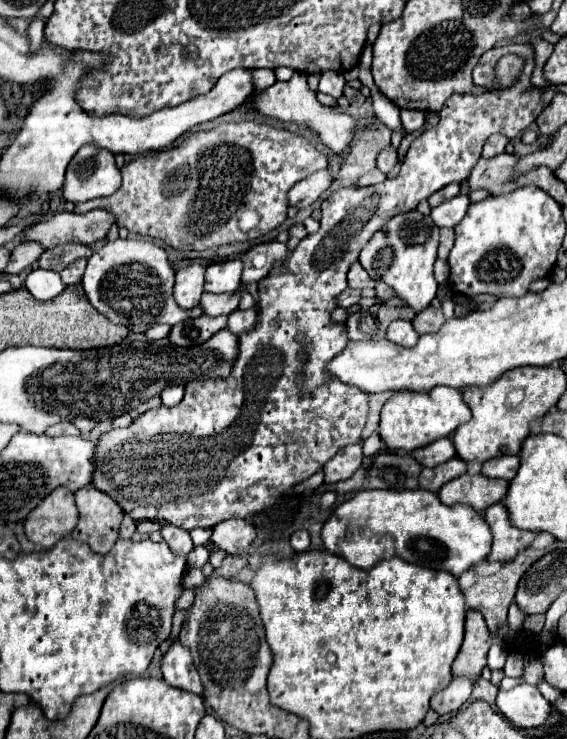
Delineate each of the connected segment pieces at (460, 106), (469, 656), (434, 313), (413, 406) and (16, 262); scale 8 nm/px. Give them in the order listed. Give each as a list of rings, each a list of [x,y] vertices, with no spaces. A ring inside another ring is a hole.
[[[508,44],[508,46],[500,46],[500,48],[490,48],[482,58],[480,62],[476,64],[474,72],[472,72],[472,80],[476,86],[482,86],[482,84],[492,84],[494,82],[494,66],[496,62],[500,60],[500,56],[504,54],[520,54],[526,58],[526,70],[522,72],[520,80],[512,86],[512,88],[506,88],[506,90],[488,90],[484,94],[468,94],[468,96],[450,96],[444,104],[444,108],[438,112],[438,124],[432,128],[432,130],[426,130],[420,138],[416,138],[408,152],[406,152],[406,160],[402,162],[402,168],[398,172],[396,178],[386,178],[382,184],[376,184],[376,186],[344,186],[344,188],[338,188],[334,190],[324,202],[322,202],[322,220],[320,220],[320,230],[316,234],[308,234],[298,246],[296,250],[292,250],[292,256],[288,256],[288,264],[284,264],[284,268],[280,268],[280,272],[276,272],[276,276],[268,276],[268,280],[260,280],[258,284],[258,320],[252,328],[252,332],[244,332],[240,334],[240,356],[236,358],[236,364],[230,372],[230,376],[226,380],[206,380],[206,378],[196,378],[192,382],[186,384],[186,392],[184,392],[184,398],[180,404],[168,408],[168,406],[158,406],[158,408],[152,408],[152,410],[146,410],[144,414],[140,414],[138,418],[134,418],[134,422],[126,428],[112,428],[108,430],[106,434],[102,434],[96,442],[96,472],[92,474],[92,484],[94,488],[102,490],[104,494],[108,494],[112,500],[116,500],[122,510],[132,516],[132,520],[136,522],[142,522],[142,520],[154,520],[154,522],[168,522],[168,524],[174,524],[178,528],[184,528],[184,530],[194,530],[194,528],[214,528],[216,524],[228,520],[228,518],[248,518],[248,516],[254,516],[254,514],[260,514],[262,510],[274,506],[276,502],[280,502],[296,484],[308,480],[312,474],[316,474],[340,448],[348,446],[348,444],[358,444],[362,442],[362,428],[366,424],[366,418],[368,418],[368,394],[366,392],[360,392],[360,388],[352,388],[350,384],[344,384],[340,380],[336,380],[336,376],[328,376],[328,372],[324,372],[328,360],[332,360],[332,356],[336,356],[336,352],[342,352],[344,350],[344,344],[348,344],[348,330],[344,324],[336,324],[332,322],[330,314],[332,314],[332,308],[336,308],[336,296],[340,296],[340,292],[344,292],[344,288],[348,288],[348,282],[346,282],[346,272],[348,268],[358,260],[358,254],[360,250],[364,248],[364,244],[372,238],[374,232],[378,232],[392,216],[396,214],[402,214],[402,212],[410,212],[414,210],[422,200],[426,200],[428,196],[432,196],[436,190],[456,182],[464,182],[472,168],[476,166],[480,154],[482,154],[482,146],[484,142],[492,136],[492,134],[504,134],[508,140],[516,138],[518,134],[522,134],[536,118],[538,114],[544,110],[544,100],[542,100],[542,90],[540,88],[534,88],[530,84],[530,76],[534,72],[534,66],[536,66],[536,54],[534,54],[534,48],[530,44]],[[308,344],[308,364],[304,364],[304,392],[300,392],[300,388],[296,388],[296,380],[300,376],[300,348]]]
[[[468,610],[464,644],[452,666],[452,674],[478,680],[482,674],[482,668],[486,666],[486,654],[490,646],[492,646],[492,634],[488,632],[484,618],[476,610]]]
[[[428,306],[422,312],[418,312],[418,316],[412,320],[414,330],[418,334],[434,334],[434,332],[438,332],[442,328],[444,322],[446,322],[446,318],[444,318],[442,310],[440,308],[432,308],[432,306]]]
[[[436,386],[432,392],[396,392],[382,408],[378,434],[388,450],[412,452],[438,438],[450,436],[460,424],[470,420],[470,408],[464,404],[460,390]]]
[[[22,242],[22,244],[18,244],[12,250],[8,268],[4,268],[2,274],[20,274],[24,268],[28,268],[30,264],[34,264],[40,258],[42,252],[44,252],[44,248],[40,244],[34,244],[34,242]]]

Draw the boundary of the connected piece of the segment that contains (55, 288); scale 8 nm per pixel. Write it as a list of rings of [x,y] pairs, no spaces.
[[[36,268],[32,270],[26,280],[24,286],[28,288],[28,292],[36,298],[36,300],[52,300],[54,296],[58,296],[66,286],[60,280],[60,274],[54,270],[44,270],[44,268]]]

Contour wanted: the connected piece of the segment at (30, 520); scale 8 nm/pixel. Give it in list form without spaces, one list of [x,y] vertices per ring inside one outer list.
[[[60,486],[28,514],[24,532],[30,542],[48,550],[76,528],[76,520],[78,510],[74,504],[74,494]]]

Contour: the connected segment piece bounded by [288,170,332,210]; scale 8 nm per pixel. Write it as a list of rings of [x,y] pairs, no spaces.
[[[328,170],[314,172],[312,176],[300,180],[296,186],[292,186],[292,190],[288,192],[288,202],[290,202],[290,206],[294,206],[298,210],[308,208],[330,184],[332,184],[332,178],[330,178]]]

